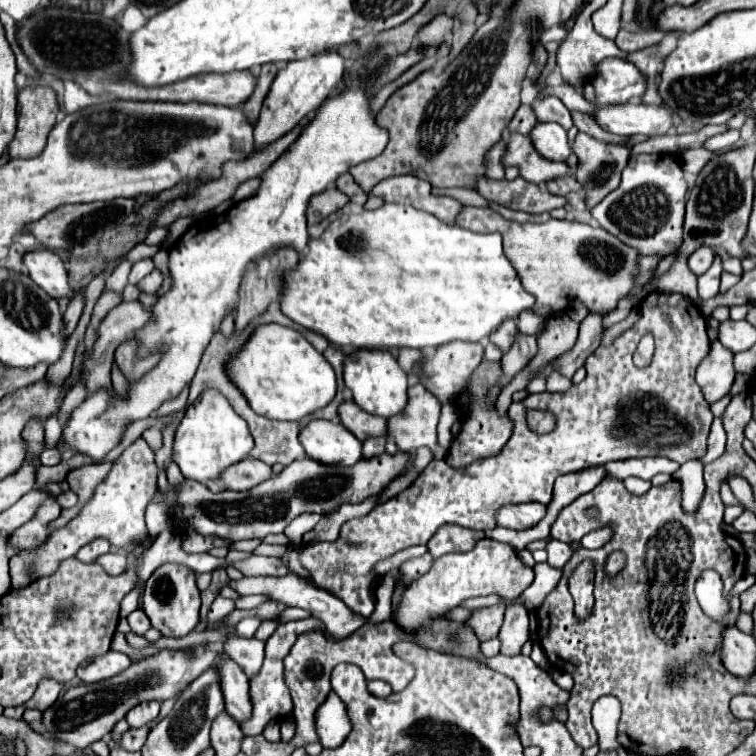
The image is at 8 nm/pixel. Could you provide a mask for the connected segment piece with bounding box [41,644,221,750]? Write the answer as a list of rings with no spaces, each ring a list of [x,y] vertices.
[[[201,644],[193,656],[181,654],[181,652],[167,652],[163,650],[161,654],[133,662],[129,670],[121,672],[117,678],[109,678],[105,682],[95,682],[95,684],[81,684],[75,688],[65,690],[63,696],[57,698],[53,706],[49,706],[43,712],[43,726],[45,732],[51,734],[53,738],[67,742],[75,748],[87,748],[93,742],[101,740],[105,734],[113,730],[113,726],[139,702],[145,700],[165,700],[175,696],[181,688],[189,686],[203,670],[207,670],[213,664],[213,658],[217,654],[221,644]]]

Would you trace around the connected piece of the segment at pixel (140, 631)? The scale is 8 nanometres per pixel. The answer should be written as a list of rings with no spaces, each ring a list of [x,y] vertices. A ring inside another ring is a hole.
[[[137,608],[137,610],[131,612],[127,616],[127,622],[131,626],[131,632],[135,632],[138,635],[144,635],[151,628],[149,618],[145,618],[145,612],[141,608]]]

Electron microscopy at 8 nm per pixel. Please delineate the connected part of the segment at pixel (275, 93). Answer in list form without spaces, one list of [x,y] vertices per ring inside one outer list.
[[[325,50],[305,60],[287,62],[285,68],[277,72],[269,94],[263,100],[263,108],[255,126],[255,142],[261,142],[261,146],[265,146],[291,132],[309,112],[313,112],[321,104],[321,98],[325,98],[325,94],[331,94],[331,90],[341,84],[341,78],[345,76],[345,62],[347,60],[337,50]]]

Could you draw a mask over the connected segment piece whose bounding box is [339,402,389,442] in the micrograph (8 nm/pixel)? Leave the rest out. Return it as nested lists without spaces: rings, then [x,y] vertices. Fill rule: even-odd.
[[[343,402],[339,406],[339,418],[341,418],[341,424],[347,430],[351,430],[361,442],[375,436],[385,436],[385,438],[389,436],[387,418],[365,414],[355,402]]]

